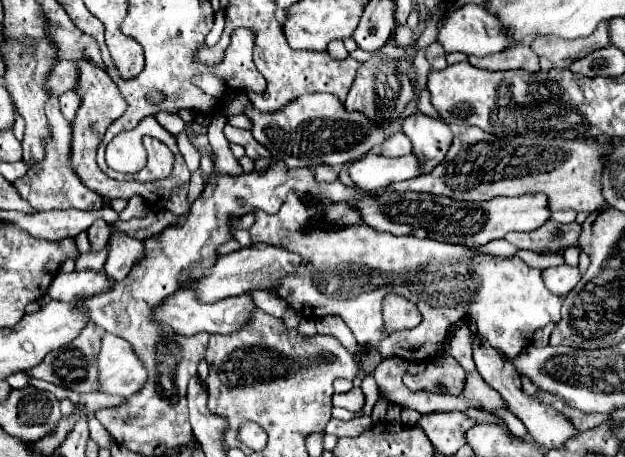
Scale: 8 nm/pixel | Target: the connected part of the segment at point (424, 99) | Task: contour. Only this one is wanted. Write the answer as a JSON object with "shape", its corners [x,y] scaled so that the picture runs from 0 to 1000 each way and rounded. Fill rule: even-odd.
{"shape":[[[678,190],[678,199],[669,204],[666,230],[669,230],[669,243],[675,243],[675,247],[682,247],[682,252],[688,252],[688,256],[704,256],[701,243],[698,243],[698,239],[691,234],[691,225],[688,225],[688,208],[685,208],[685,195],[682,195],[682,190]]]}

